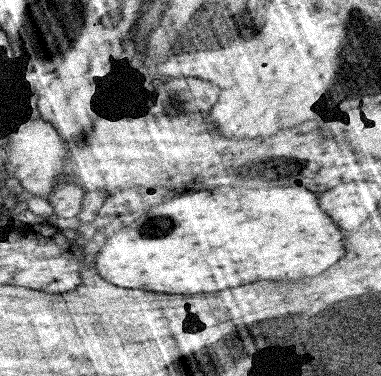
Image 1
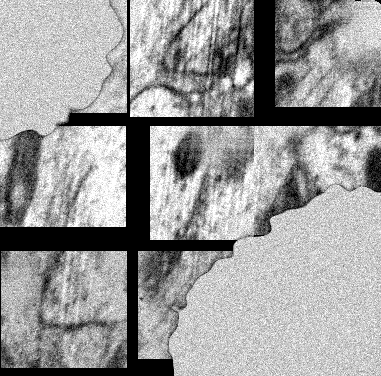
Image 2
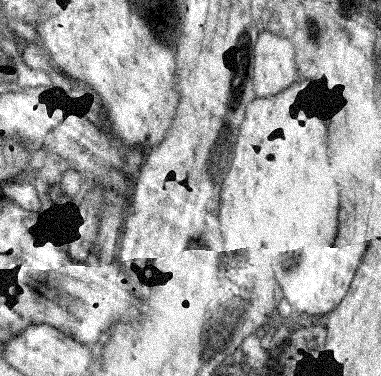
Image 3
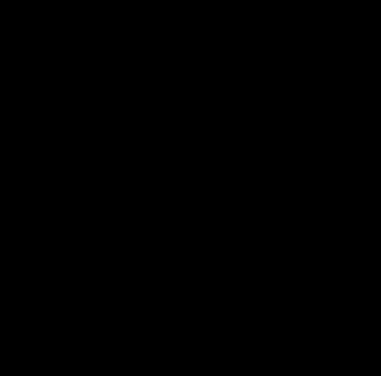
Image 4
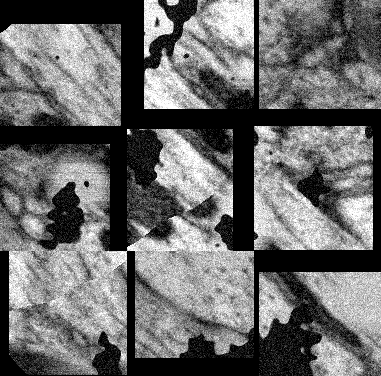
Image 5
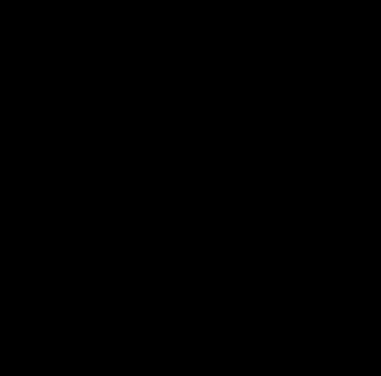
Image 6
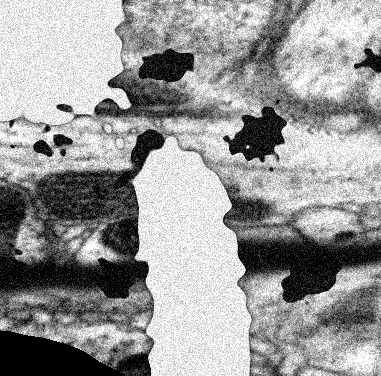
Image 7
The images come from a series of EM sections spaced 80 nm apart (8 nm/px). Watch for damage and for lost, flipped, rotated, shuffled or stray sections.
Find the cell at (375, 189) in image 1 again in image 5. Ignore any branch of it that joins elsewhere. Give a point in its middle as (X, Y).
(333, 363)

